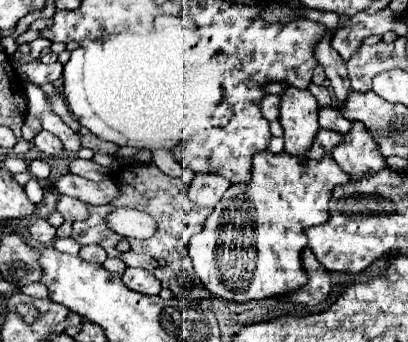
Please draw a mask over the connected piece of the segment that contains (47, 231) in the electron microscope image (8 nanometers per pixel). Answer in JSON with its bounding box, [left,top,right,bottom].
[30,220,56,244]

